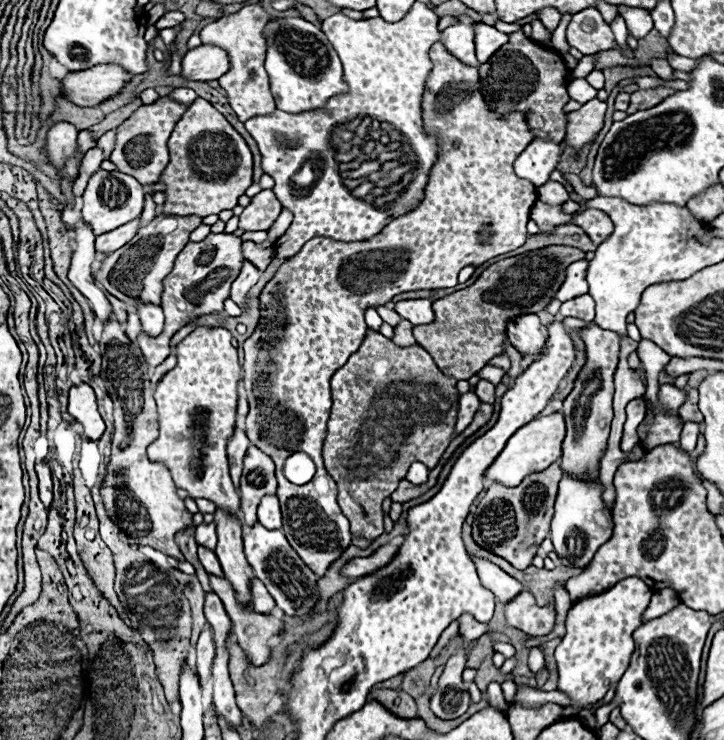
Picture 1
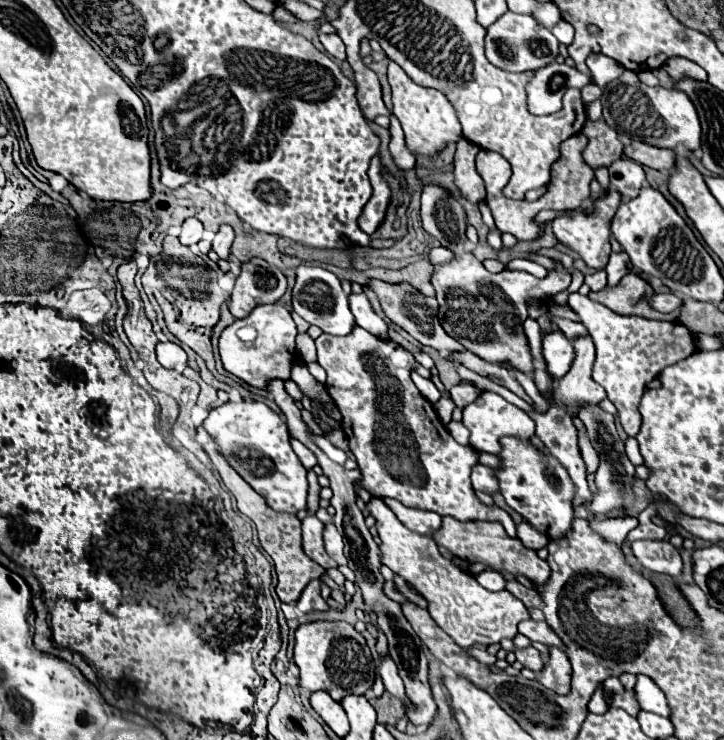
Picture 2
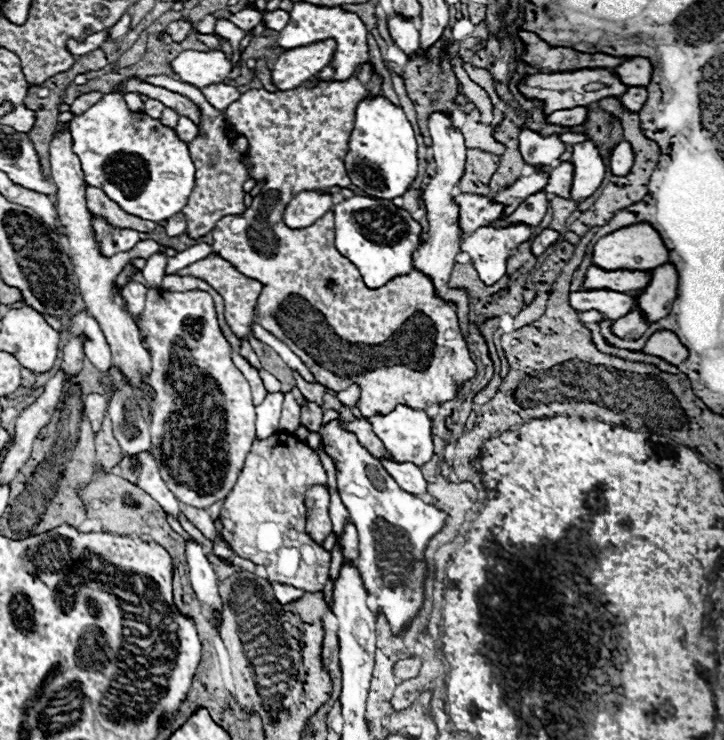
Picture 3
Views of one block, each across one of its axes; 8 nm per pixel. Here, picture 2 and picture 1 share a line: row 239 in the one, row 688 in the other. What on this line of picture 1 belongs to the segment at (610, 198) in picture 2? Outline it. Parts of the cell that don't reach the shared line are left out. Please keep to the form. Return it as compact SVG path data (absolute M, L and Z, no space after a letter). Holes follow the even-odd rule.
M624 578L618 584L614 584L612 588L604 590L600 594L584 596L570 606L568 616L566 616L566 634L560 638L560 644L554 650L554 658L556 658L556 666L558 666L558 690L568 694L572 700L572 704L566 708L572 708L576 712L584 710L586 706L602 700L604 694L610 690L610 684L614 684L622 678L622 674L626 672L626 668L630 664L630 656L634 652L632 634L644 622L642 614L650 604L650 596L652 596L652 590L640 578Z

